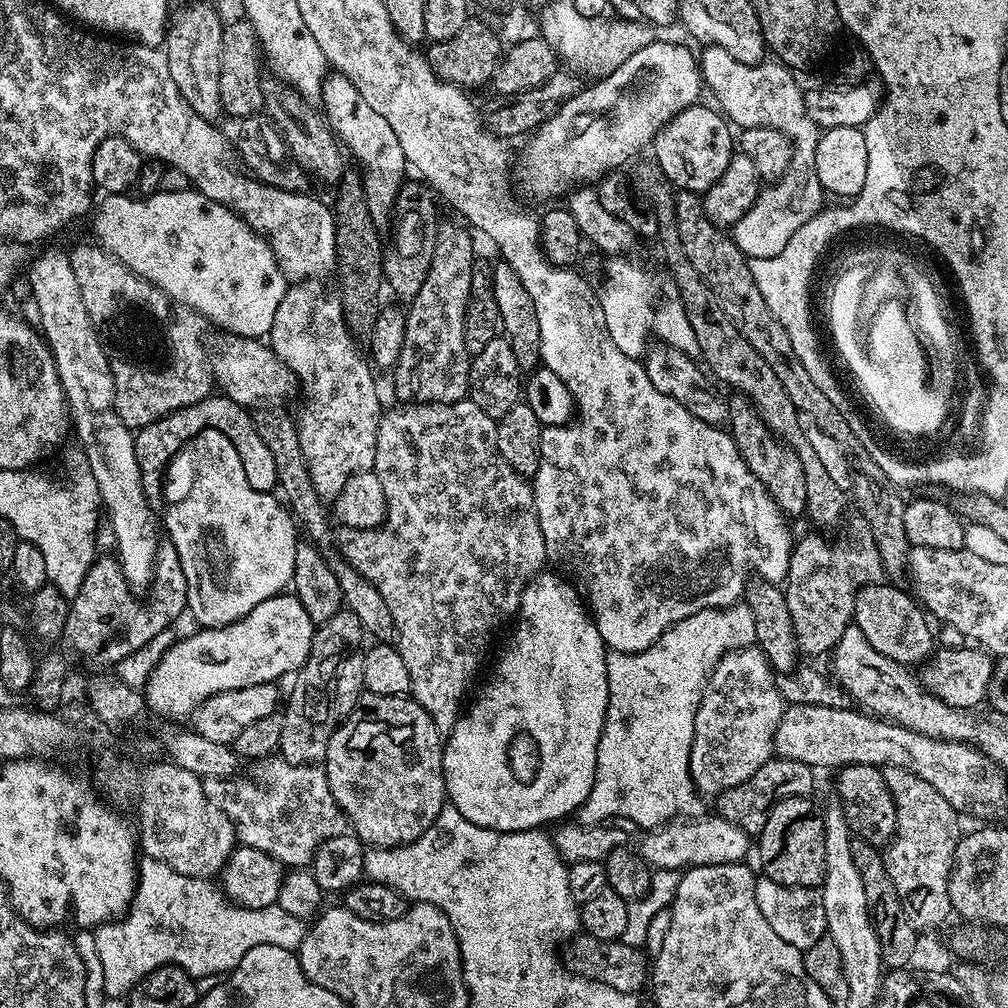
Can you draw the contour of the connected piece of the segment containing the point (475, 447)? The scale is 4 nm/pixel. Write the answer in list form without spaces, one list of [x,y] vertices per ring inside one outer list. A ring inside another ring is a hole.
[[[467,398],[453,404],[438,404],[435,406],[396,406],[383,413],[378,426],[376,439],[376,468],[400,468],[400,476],[392,472],[384,480],[384,493],[388,515],[376,528],[358,530],[357,528],[337,527],[334,532],[334,544],[341,556],[365,576],[371,584],[386,598],[386,606],[390,606],[393,625],[398,629],[398,636],[404,639],[402,651],[406,670],[410,673],[412,683],[411,699],[417,700],[430,714],[434,726],[442,734],[451,732],[456,719],[462,711],[460,699],[464,691],[472,684],[472,679],[480,672],[480,663],[488,656],[488,647],[496,636],[496,631],[504,623],[511,621],[520,611],[520,599],[528,583],[545,567],[548,555],[542,538],[542,526],[536,513],[536,499],[532,493],[532,484],[523,476],[519,476],[502,458],[496,445],[496,421],[491,420],[472,400]]]

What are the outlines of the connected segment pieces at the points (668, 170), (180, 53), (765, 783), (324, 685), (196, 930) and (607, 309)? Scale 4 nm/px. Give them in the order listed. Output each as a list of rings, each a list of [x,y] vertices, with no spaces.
[[[704,102],[691,104],[679,112],[656,136],[654,158],[677,189],[703,194],[707,192],[730,163],[734,155],[734,132],[729,121],[715,107],[707,108]]]
[[[188,4],[180,13],[171,17],[166,39],[162,50],[168,55],[170,78],[174,78],[174,86],[178,86],[178,94],[191,106],[194,111],[209,122],[221,119],[220,91],[218,90],[218,70],[222,70],[222,34],[225,21],[208,4]]]
[[[779,758],[767,760],[762,766],[758,766],[758,770],[754,770],[754,774],[750,774],[750,778],[746,778],[746,782],[738,782],[738,786],[730,786],[730,790],[715,797],[715,811],[726,822],[734,822],[734,826],[738,826],[743,832],[759,834],[766,826],[768,811],[780,800],[813,795],[812,776],[814,770],[809,764]]]
[[[347,610],[334,614],[325,624],[319,625],[313,631],[310,654],[300,671],[295,673],[291,681],[292,693],[289,696],[287,693],[286,703],[282,708],[284,725],[278,752],[290,763],[319,765],[323,761],[334,731],[331,695],[336,671],[341,660],[349,655],[359,645],[356,643],[362,638],[365,639],[365,636],[362,622],[358,622],[355,614]]]
[[[160,860],[139,861],[131,906],[123,916],[99,925],[94,932],[106,995],[127,997],[144,976],[167,964],[177,964],[194,978],[219,977],[231,973],[254,946],[299,949],[305,921],[286,914],[276,904],[264,909],[241,907],[221,895],[212,883],[208,878],[178,874]]]
[[[616,254],[604,268],[604,281],[598,284],[598,303],[604,321],[608,337],[622,350],[622,354],[643,357],[650,347],[652,328],[660,332],[659,339],[665,344],[671,344],[674,348],[680,348],[686,353],[691,353],[694,348],[694,341],[691,335],[676,333],[676,320],[680,326],[687,325],[686,314],[680,310],[680,292],[676,289],[676,284],[672,281],[671,275],[655,276],[652,272],[647,272],[640,264],[628,260],[627,255]]]

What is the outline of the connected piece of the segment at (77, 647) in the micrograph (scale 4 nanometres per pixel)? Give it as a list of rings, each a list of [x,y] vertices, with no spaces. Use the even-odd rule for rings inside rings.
[[[108,554],[101,555],[90,566],[86,578],[82,578],[82,586],[70,602],[62,644],[77,652],[82,659],[89,660],[96,670],[115,669],[127,655],[145,646],[150,638],[165,635],[170,629],[168,627],[183,614],[184,608],[189,607],[186,574],[182,574],[182,566],[175,562],[157,563],[146,595],[148,608],[132,597],[135,595],[122,574],[120,561]]]

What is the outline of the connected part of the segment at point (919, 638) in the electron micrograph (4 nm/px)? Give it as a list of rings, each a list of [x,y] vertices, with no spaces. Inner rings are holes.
[[[892,582],[866,585],[856,595],[852,618],[855,628],[866,634],[866,642],[878,654],[886,654],[886,658],[905,666],[920,666],[934,652],[934,633],[925,609],[909,593],[908,596]]]

